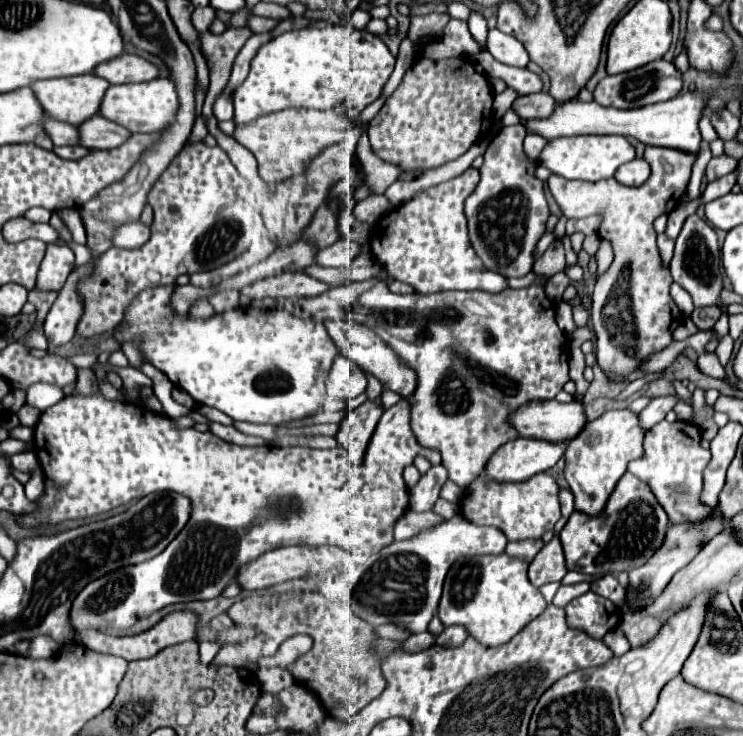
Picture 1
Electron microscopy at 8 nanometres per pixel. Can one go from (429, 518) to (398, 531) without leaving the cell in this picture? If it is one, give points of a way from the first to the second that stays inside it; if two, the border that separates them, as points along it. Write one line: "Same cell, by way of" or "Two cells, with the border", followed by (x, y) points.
Same cell, by way of (416, 525)

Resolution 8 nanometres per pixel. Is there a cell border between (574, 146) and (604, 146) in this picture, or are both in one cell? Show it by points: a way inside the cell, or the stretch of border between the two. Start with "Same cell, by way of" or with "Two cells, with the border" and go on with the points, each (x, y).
Same cell, by way of (589, 149)

